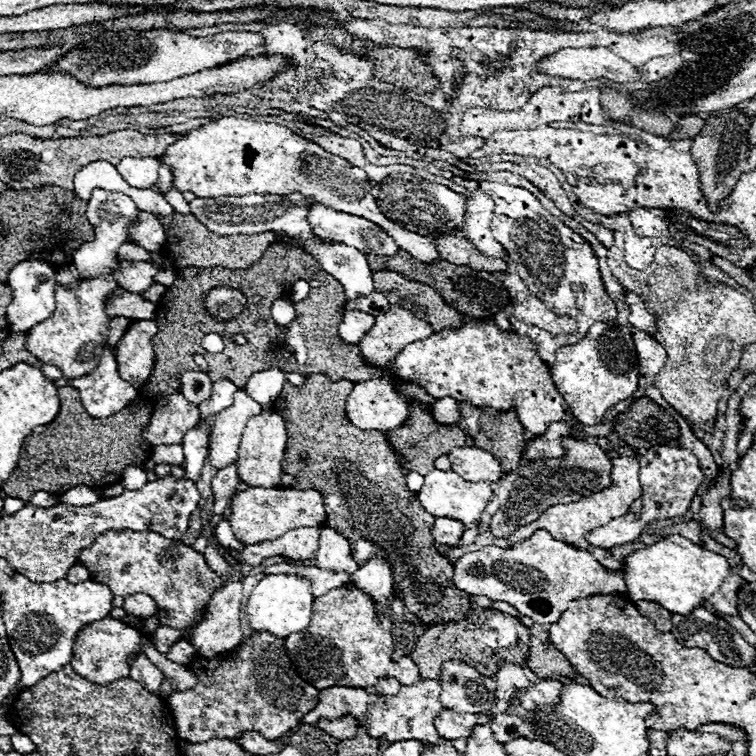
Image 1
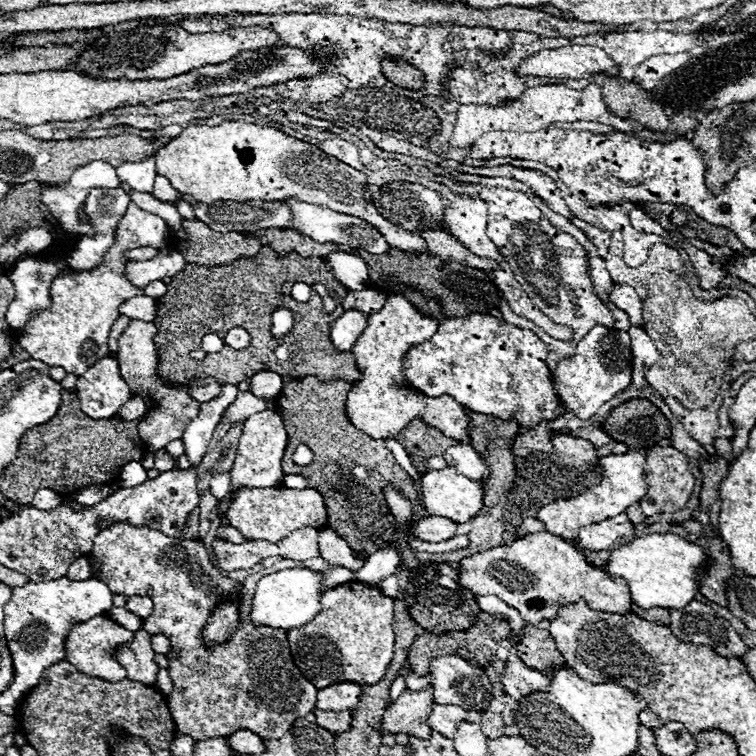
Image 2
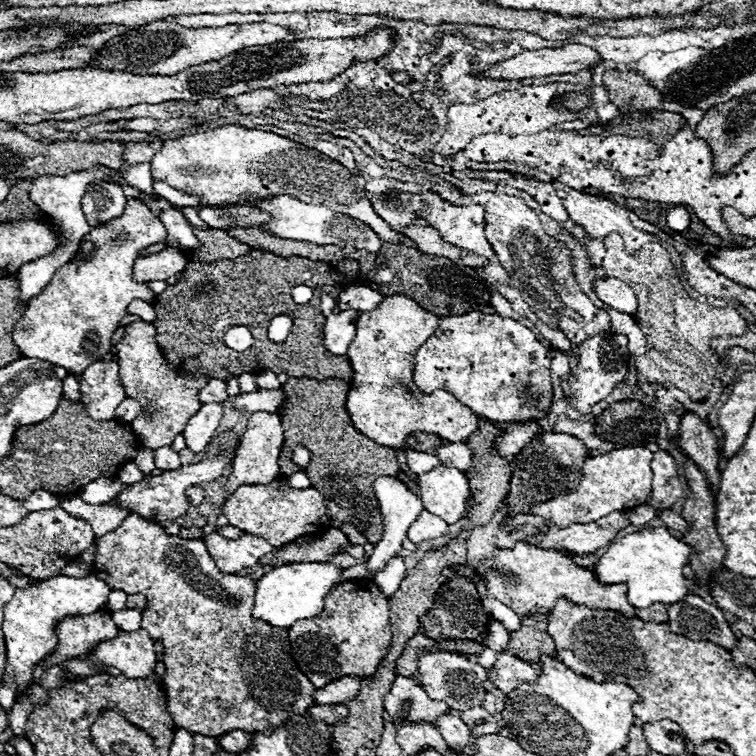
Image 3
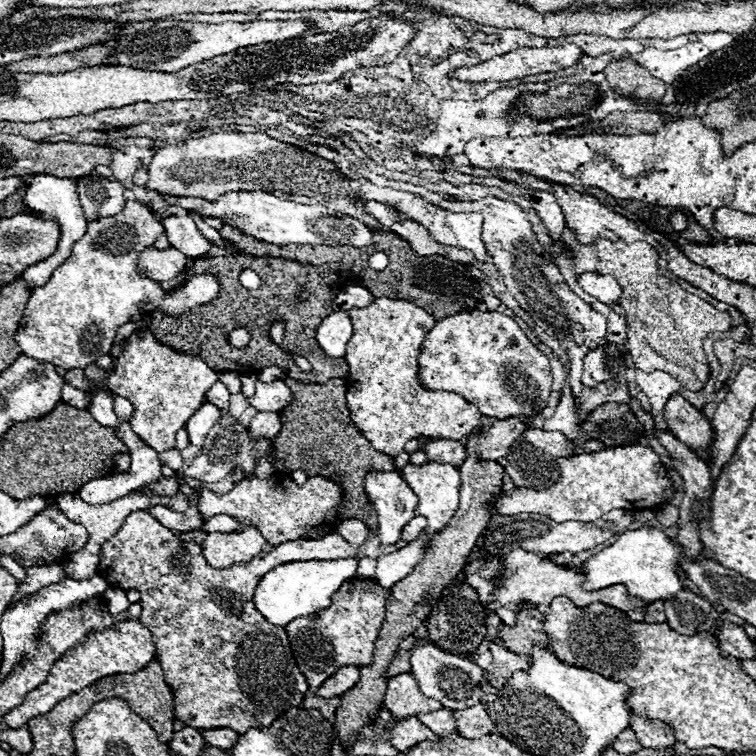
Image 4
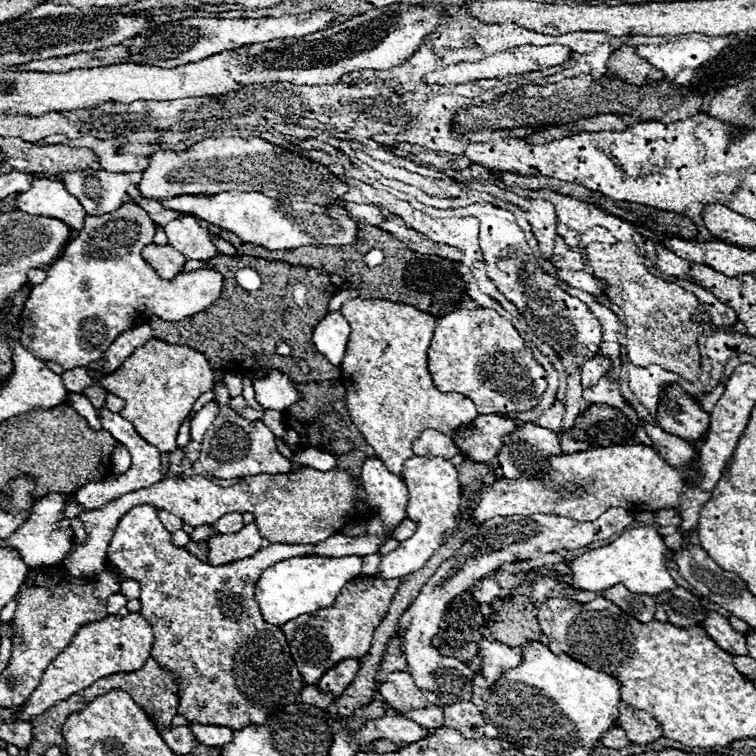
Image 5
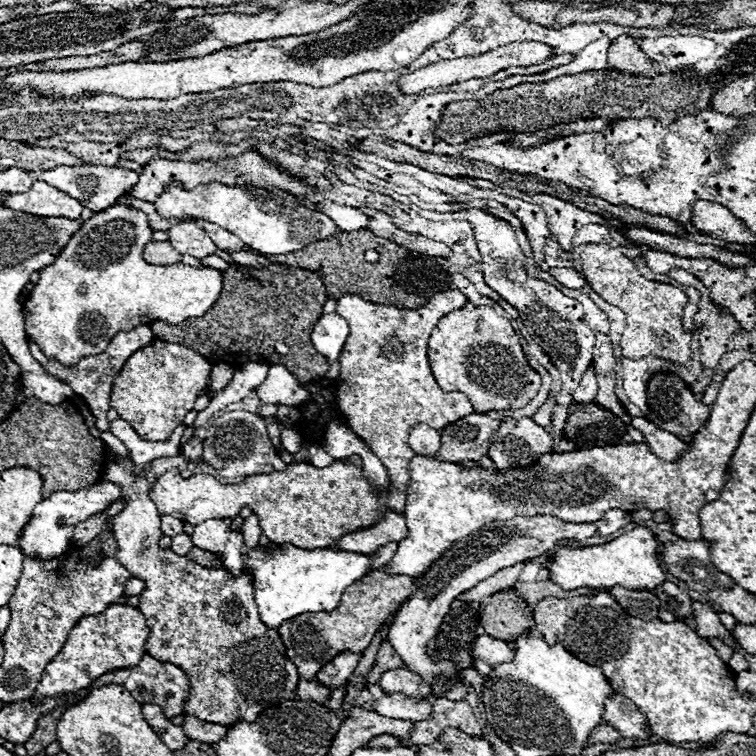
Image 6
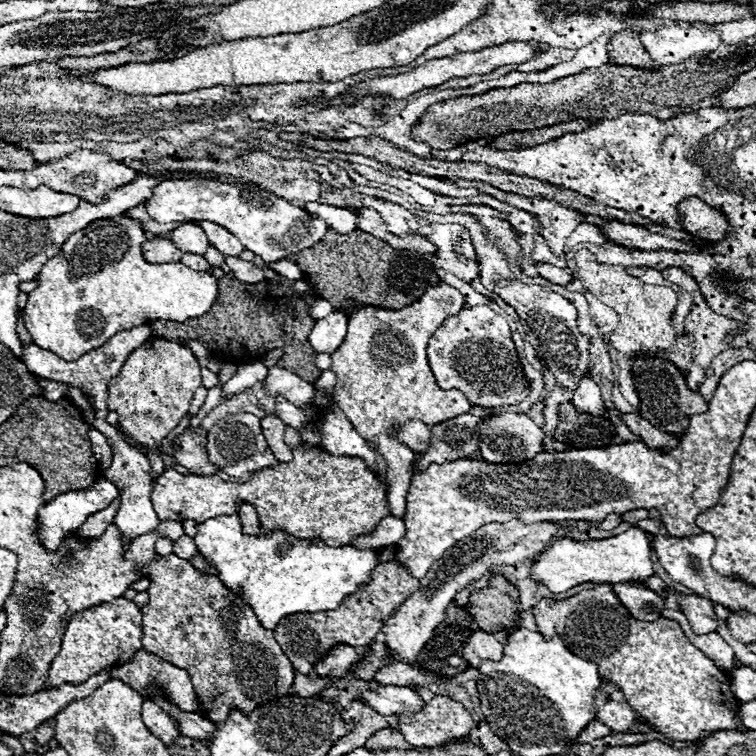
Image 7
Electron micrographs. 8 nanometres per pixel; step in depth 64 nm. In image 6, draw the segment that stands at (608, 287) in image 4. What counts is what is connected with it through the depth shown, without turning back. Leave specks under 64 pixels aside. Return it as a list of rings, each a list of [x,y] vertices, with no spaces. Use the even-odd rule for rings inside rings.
[[[548,268],[546,272],[550,276],[554,276],[566,288],[584,288],[586,286],[586,280],[576,270],[570,270],[570,268]]]

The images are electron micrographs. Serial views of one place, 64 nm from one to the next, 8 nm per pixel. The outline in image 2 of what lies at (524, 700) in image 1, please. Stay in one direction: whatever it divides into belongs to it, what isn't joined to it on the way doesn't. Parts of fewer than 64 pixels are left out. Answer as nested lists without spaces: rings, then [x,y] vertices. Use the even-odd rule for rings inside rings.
[[[514,660],[514,662],[508,662],[508,668],[502,676],[502,686],[504,686],[504,692],[508,696],[512,696],[514,700],[522,700],[524,702],[524,696],[528,696],[532,690],[540,690],[540,688],[546,688],[550,682],[544,674],[540,674],[538,670],[526,666],[524,662],[520,660]]]

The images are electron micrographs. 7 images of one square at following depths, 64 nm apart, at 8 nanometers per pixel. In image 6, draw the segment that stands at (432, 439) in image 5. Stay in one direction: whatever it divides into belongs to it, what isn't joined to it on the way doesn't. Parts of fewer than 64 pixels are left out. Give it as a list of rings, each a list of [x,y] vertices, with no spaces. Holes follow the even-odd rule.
[[[416,424],[416,426],[412,426],[412,430],[408,434],[408,444],[410,444],[410,448],[416,454],[430,456],[430,454],[438,452],[438,448],[440,448],[440,436],[430,426]]]

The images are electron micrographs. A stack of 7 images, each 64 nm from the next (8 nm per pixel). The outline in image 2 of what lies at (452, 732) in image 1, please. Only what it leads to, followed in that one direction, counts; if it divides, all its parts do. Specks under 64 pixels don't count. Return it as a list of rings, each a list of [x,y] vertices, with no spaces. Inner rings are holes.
[[[434,704],[432,712],[428,716],[428,726],[432,726],[434,730],[438,730],[440,734],[444,734],[446,738],[450,738],[452,734],[452,726],[456,720],[466,720],[468,714],[458,708],[458,706],[450,706],[450,704]]]

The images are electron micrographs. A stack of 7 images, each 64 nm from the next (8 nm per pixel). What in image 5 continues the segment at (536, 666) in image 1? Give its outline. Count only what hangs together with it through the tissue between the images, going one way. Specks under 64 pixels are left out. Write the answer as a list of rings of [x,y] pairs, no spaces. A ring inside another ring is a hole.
[[[526,596],[494,598],[492,614],[486,624],[496,640],[504,640],[510,648],[522,648],[528,640],[544,640],[536,620],[536,608]]]

